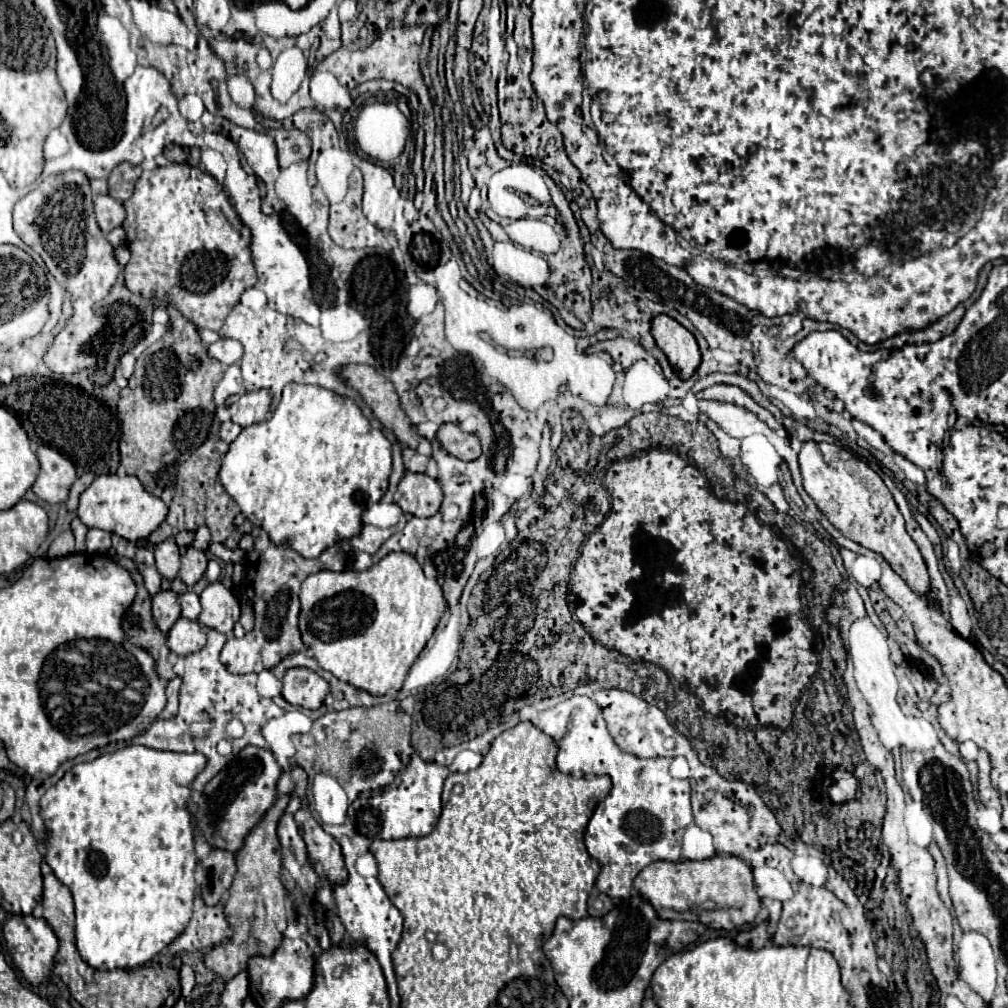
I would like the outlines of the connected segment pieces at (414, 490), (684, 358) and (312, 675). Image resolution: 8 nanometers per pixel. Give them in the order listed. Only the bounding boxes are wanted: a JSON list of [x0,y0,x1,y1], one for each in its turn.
[[395,471,443,517],[651,315,701,379],[281,667,329,709]]

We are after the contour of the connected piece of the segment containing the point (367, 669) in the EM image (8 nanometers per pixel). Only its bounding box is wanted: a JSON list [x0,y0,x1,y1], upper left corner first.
[299,553,447,695]

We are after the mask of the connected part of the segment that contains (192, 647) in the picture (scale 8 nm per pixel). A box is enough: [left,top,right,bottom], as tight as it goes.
[167,617,207,657]

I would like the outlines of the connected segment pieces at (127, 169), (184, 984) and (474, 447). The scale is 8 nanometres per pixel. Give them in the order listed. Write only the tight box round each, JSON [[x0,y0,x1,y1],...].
[[109,163,137,201],[179,965,195,999],[437,423,481,461]]

